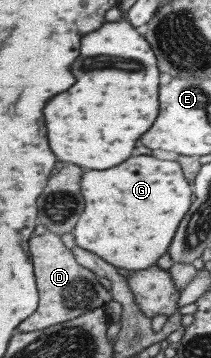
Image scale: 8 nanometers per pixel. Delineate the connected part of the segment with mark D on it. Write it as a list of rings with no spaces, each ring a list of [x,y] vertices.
[[[45,231],[44,235],[32,237],[28,241],[28,251],[34,267],[37,308],[32,315],[26,317],[26,321],[18,325],[18,331],[22,333],[38,331],[56,325],[56,322],[71,320],[91,309],[104,307],[111,300],[108,290],[98,282],[99,277],[96,277],[90,268],[78,265],[73,253],[62,244],[59,235]]]

